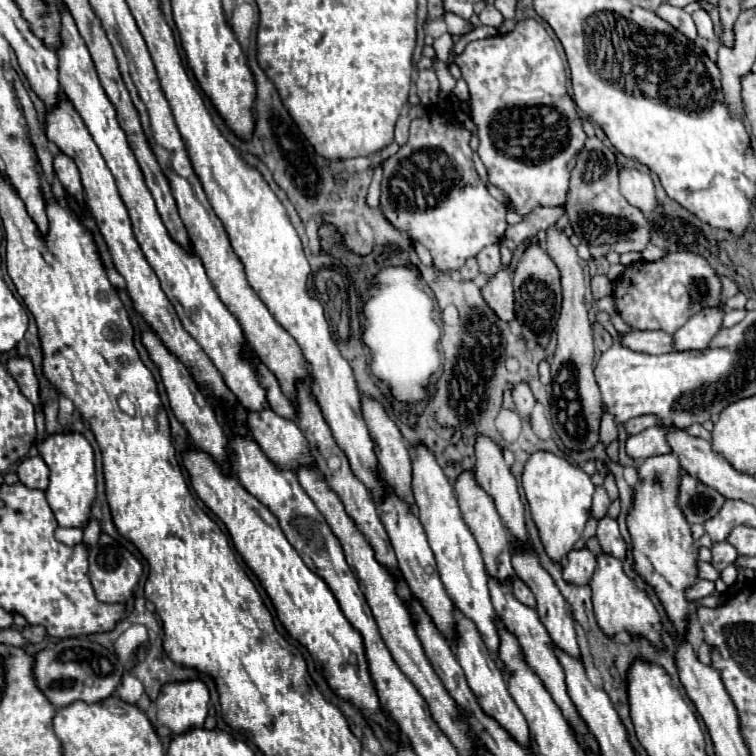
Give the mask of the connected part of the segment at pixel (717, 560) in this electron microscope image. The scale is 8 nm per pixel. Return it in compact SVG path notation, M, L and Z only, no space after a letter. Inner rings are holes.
M713 542L713 546L711 546L711 564L715 566L715 570L721 572L725 566L733 564L735 558L737 558L737 550L729 542Z

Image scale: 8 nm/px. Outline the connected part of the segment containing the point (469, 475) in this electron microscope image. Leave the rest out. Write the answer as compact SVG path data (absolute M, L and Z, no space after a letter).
M463 472L457 482L455 482L455 492L457 492L457 500L459 500L459 508L463 514L463 520L467 524L467 528L471 530L471 534L477 540L477 546L483 554L483 562L485 562L485 570L491 578L499 578L499 582L507 582L511 584L515 572L511 566L511 544L509 544L509 536L507 530L493 506L491 496L477 484L473 472Z

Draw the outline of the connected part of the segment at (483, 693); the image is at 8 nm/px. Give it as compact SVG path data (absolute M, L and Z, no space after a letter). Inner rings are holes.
M455 610L455 620L457 620L457 632L459 632L459 640L457 640L457 660L465 672L467 684L473 692L473 696L477 698L477 704L481 706L481 710L491 716L495 722L499 722L511 738L515 738L515 742L519 742L521 746L527 746L531 750L531 740L529 740L529 726L527 720L523 718L521 710L517 708L515 700L511 698L509 690L507 690L507 682L503 678L503 672L499 670L499 666L495 664L493 656L489 654L489 650L485 648L483 640L479 638L479 632L475 630L473 622L467 620L463 614L459 614L459 610Z

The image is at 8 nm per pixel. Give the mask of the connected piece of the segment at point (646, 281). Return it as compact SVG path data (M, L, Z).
M675 250L667 252L661 260L639 260L627 266L623 274L613 282L613 298L619 316L627 326L633 326L637 330L663 330L667 334L673 334L699 310L723 306L723 286L717 272L701 254Z

